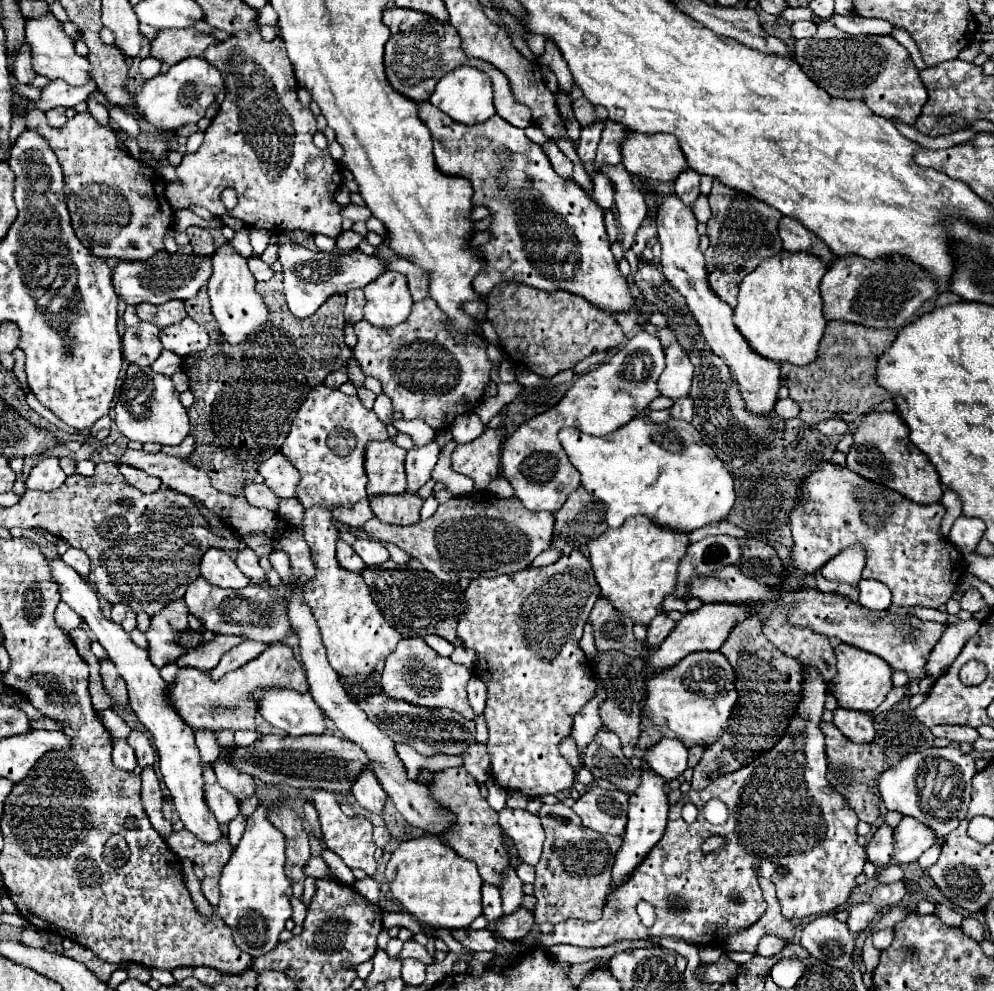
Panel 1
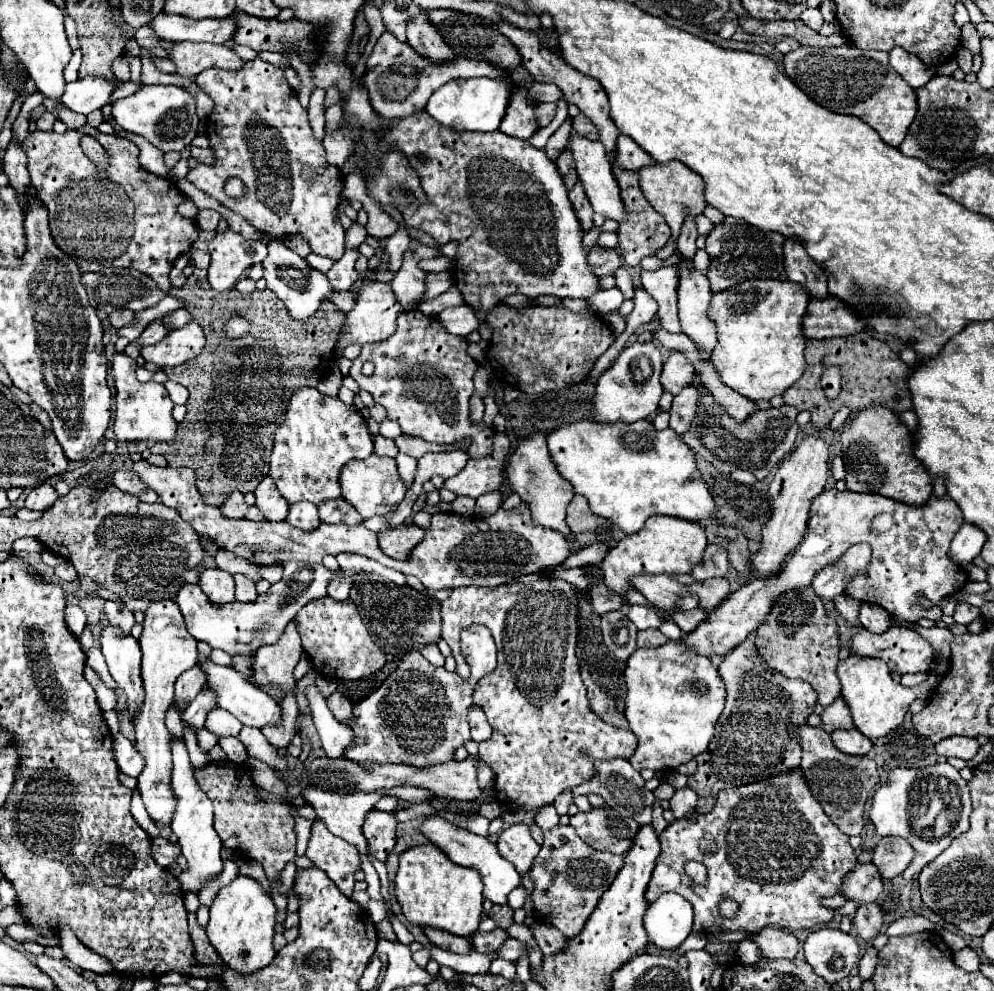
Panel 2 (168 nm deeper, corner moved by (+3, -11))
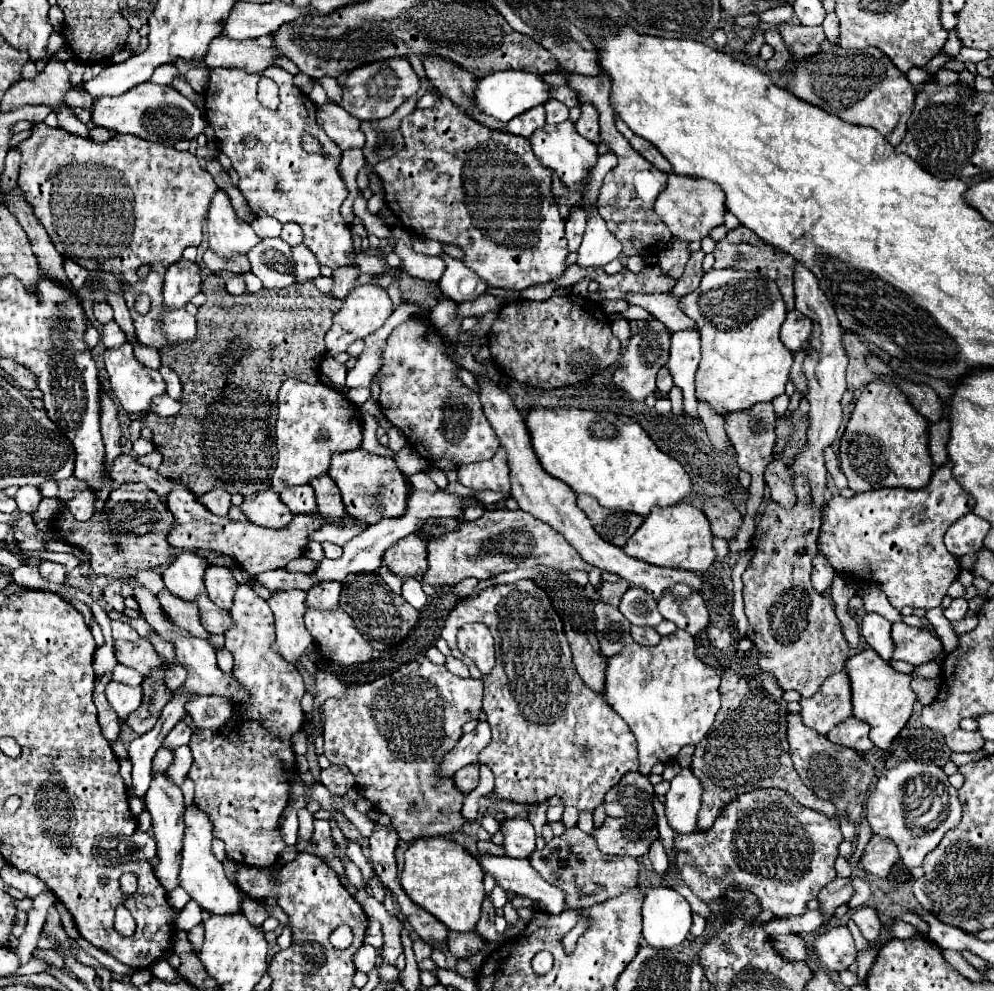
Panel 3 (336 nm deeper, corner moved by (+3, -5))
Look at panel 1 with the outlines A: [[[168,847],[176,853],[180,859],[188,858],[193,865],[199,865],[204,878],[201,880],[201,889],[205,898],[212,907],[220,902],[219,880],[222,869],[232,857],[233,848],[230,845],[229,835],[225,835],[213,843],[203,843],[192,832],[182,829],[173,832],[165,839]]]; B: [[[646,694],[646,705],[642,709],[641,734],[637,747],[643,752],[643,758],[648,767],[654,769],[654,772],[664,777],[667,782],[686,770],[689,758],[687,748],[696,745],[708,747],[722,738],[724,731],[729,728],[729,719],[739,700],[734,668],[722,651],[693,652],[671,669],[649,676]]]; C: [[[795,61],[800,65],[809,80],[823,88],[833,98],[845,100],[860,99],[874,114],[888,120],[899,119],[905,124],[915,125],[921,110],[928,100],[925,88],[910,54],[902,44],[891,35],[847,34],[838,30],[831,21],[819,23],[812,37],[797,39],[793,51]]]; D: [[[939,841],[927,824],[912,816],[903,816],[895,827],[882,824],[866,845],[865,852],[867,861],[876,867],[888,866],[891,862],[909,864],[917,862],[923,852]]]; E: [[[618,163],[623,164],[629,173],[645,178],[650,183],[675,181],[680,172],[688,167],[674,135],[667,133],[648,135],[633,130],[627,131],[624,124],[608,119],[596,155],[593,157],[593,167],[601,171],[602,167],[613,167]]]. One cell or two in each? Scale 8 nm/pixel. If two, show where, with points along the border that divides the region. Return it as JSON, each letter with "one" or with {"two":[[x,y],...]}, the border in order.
{"A":"one","B":{"two":[[686,748],[677,738],[662,737],[643,752]]},"C":"one","D":{"two":[[895,827],[893,829],[893,840],[895,842],[893,861]]},"E":{"two":[[627,131],[619,141],[621,162]]}}

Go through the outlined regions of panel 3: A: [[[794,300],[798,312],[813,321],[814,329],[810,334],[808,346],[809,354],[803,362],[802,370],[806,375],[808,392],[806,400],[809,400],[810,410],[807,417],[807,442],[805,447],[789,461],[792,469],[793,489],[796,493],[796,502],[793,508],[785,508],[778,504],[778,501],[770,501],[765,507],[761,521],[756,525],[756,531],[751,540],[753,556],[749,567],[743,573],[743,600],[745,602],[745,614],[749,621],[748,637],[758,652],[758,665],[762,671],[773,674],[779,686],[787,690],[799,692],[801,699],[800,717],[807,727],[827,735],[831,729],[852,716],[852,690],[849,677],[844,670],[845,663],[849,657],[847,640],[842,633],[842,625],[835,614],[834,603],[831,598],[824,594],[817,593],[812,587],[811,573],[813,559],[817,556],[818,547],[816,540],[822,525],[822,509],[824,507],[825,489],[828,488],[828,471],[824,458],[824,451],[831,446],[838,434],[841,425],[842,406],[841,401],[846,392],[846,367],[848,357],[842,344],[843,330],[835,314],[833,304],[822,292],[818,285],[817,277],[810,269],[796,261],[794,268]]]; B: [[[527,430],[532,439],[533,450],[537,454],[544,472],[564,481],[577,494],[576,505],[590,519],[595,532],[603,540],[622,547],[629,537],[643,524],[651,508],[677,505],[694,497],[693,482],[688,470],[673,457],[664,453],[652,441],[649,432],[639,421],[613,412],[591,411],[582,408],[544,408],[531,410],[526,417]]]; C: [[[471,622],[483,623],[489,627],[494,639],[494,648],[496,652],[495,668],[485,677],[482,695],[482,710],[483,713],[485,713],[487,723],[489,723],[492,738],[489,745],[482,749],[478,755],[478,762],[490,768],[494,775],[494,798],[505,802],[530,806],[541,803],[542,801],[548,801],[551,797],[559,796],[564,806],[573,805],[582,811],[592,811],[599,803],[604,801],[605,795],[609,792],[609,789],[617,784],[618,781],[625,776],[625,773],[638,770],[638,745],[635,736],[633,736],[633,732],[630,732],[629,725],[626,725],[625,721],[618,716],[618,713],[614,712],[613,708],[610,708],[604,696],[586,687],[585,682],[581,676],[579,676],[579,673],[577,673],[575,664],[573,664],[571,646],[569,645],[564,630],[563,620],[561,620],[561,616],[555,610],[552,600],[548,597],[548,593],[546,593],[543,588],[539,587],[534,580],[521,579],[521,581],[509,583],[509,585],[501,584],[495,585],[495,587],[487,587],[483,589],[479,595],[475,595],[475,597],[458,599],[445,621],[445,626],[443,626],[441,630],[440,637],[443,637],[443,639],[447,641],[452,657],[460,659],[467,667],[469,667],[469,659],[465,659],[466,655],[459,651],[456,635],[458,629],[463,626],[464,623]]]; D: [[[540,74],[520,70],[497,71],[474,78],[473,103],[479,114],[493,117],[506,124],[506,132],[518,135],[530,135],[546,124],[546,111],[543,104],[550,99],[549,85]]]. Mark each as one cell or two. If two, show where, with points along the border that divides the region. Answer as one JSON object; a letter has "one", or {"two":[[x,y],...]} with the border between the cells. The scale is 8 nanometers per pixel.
{"A":{"two":[[843,670],[834,672],[820,685],[816,693],[803,698]]},"B":{"two":[[577,494],[590,494],[603,506],[618,507],[625,511],[639,514],[643,518]]},"C":"one","D":{"two":[[541,106],[534,105],[516,114],[506,124]]}}

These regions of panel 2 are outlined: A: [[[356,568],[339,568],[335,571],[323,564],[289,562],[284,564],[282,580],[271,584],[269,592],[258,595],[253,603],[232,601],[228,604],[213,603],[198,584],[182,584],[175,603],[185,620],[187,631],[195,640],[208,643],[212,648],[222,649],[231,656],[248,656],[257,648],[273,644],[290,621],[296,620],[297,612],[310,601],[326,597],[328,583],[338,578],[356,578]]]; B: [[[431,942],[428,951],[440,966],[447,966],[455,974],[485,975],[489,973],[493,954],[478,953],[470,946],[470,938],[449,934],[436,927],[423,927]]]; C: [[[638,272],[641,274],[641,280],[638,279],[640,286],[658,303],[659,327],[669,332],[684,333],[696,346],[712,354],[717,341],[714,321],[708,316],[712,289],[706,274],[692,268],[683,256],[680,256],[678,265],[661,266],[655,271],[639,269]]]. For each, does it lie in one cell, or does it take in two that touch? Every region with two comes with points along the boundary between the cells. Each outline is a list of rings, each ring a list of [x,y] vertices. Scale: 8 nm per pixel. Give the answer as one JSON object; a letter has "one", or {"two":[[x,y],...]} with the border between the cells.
{"A":"one","B":{"two":[[431,945],[458,953],[466,953],[473,950]]},"C":{"two":[[678,265],[677,317],[682,331]]}}

